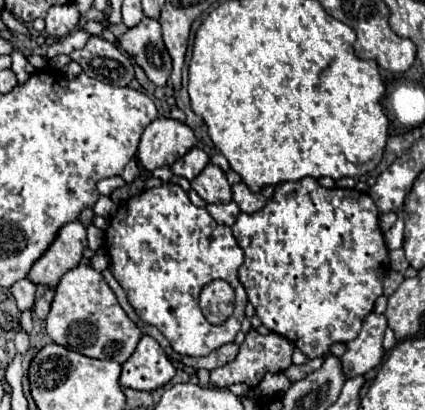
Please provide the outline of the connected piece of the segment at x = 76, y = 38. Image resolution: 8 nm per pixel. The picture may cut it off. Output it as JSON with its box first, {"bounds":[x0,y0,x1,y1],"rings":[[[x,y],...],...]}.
{"bounds":[45,29,90,58],"rings":[[[83,29],[71,33],[67,35],[66,38],[60,39],[58,42],[52,44],[47,53],[45,58],[53,58],[56,55],[60,54],[70,54],[73,50],[78,50],[83,48],[89,39],[90,35],[88,35]]]}

